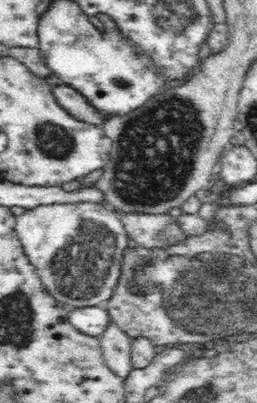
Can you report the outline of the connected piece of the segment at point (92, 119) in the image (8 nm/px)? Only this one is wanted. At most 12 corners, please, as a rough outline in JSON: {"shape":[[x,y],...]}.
{"shape":[[56,86],[60,106],[83,123],[102,126],[108,113],[80,91]]}

